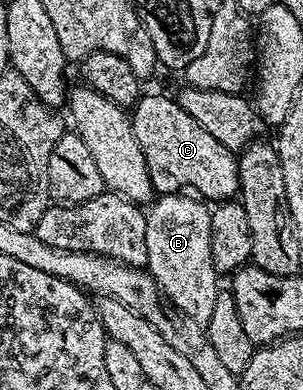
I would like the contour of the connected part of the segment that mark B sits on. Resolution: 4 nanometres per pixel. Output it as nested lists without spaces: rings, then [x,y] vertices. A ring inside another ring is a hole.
[[[189,194],[160,195],[146,211],[147,269],[162,295],[182,316],[208,325],[221,291],[211,256],[210,207]]]

